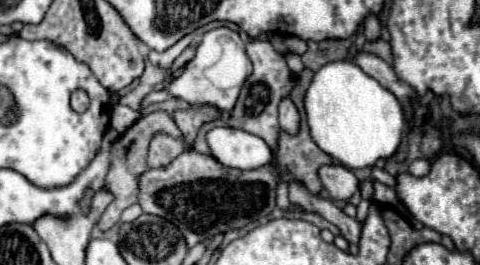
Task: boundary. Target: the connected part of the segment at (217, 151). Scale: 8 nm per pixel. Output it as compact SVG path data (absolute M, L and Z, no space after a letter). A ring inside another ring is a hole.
M214 127L208 131L206 141L212 149L212 155L226 167L250 171L268 165L272 159L266 141L242 129Z

